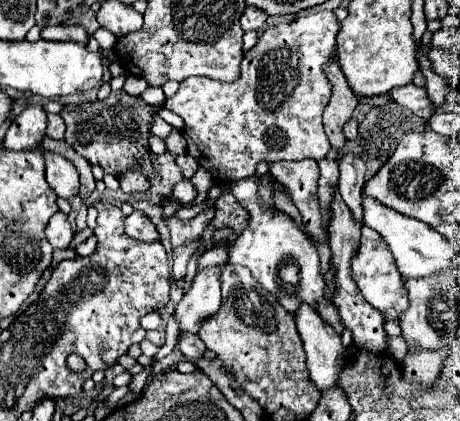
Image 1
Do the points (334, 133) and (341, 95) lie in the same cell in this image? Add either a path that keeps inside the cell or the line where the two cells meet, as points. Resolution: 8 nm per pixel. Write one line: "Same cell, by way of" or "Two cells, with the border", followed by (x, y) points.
Same cell, by way of (337, 114)

